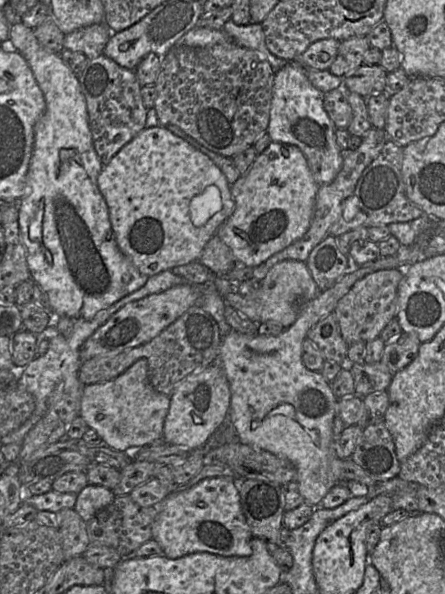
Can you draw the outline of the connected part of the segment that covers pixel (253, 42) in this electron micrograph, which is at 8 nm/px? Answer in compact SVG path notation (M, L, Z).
M230 19L224 25L223 31L236 44L262 54L271 64L275 72L288 63L288 61L276 57L268 50L260 23L250 23L248 25L239 26Z

